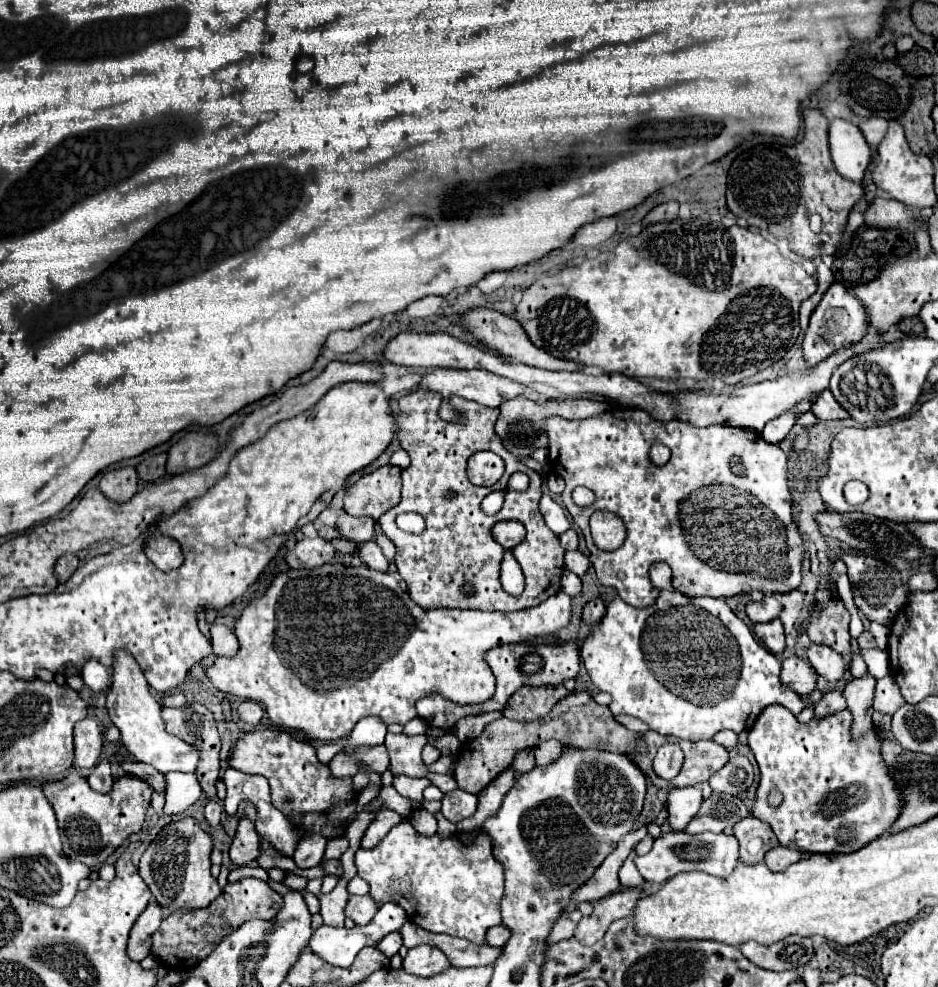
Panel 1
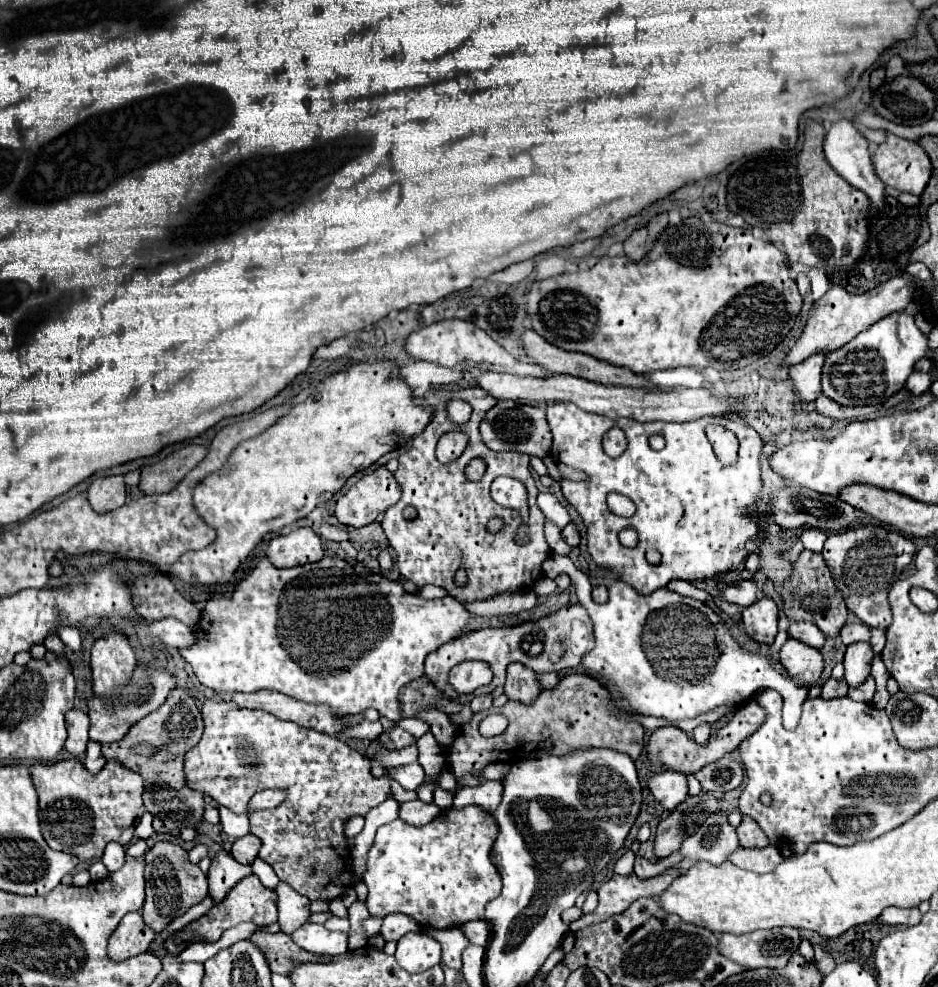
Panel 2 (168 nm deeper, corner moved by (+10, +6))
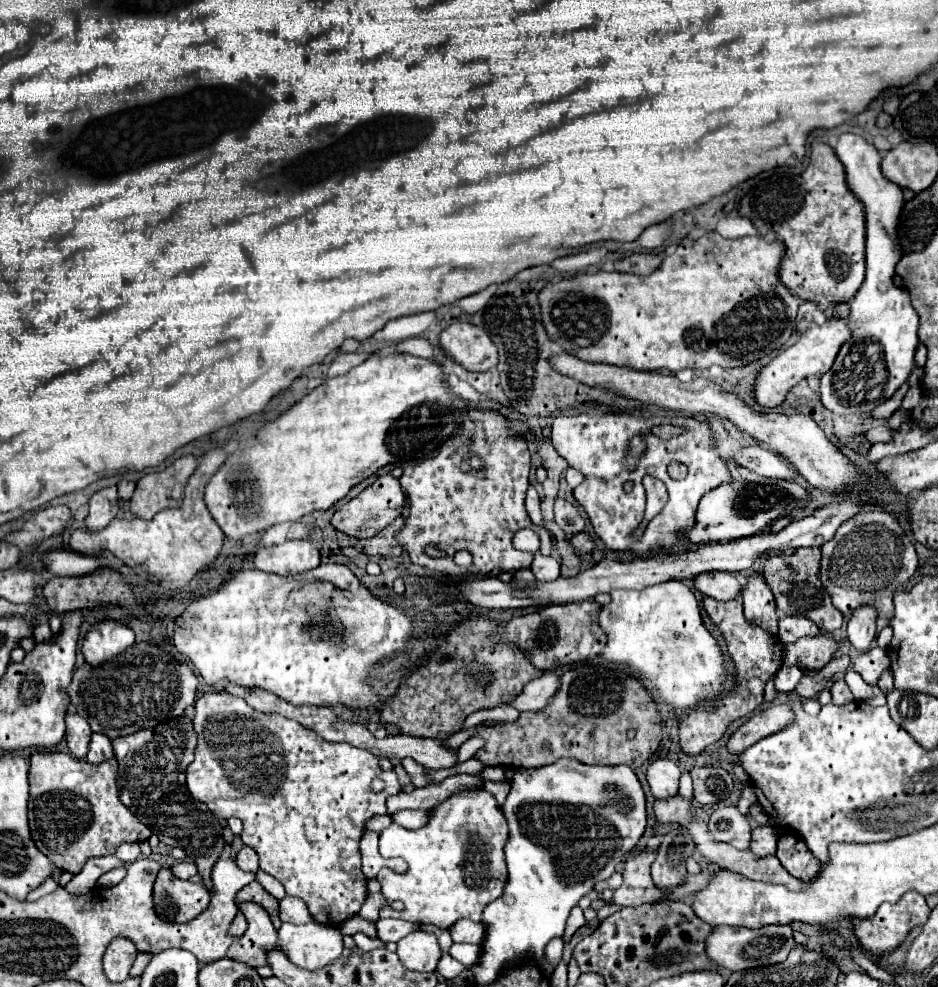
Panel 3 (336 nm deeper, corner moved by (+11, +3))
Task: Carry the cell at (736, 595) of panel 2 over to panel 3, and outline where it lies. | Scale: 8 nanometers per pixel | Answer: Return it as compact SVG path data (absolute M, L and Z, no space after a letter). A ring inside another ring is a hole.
M704 572L694 578L694 586L716 600L734 600L740 596L740 580L732 572Z

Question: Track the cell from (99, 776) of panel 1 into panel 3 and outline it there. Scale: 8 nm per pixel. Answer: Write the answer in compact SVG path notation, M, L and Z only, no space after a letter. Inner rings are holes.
M94 734L92 740L90 740L90 752L88 752L86 758L88 758L88 762L92 762L92 764L102 764L102 762L114 758L110 738L104 736L104 734Z

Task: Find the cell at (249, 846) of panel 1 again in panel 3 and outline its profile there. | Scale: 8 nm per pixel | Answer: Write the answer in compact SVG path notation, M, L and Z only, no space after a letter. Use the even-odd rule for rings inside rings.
M242 848L236 856L236 864L244 872L258 872L258 856L256 852L252 852L252 848Z

